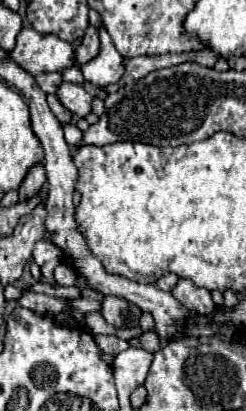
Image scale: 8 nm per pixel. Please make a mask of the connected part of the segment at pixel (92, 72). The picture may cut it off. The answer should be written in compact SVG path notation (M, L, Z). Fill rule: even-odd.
M103 25L99 27L99 39L101 39L101 51L93 61L81 65L83 77L85 77L85 81L89 81L97 87L119 83L121 75L125 73L125 59L113 47L111 37Z

